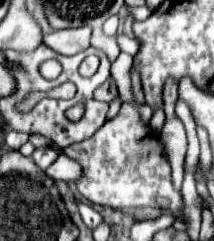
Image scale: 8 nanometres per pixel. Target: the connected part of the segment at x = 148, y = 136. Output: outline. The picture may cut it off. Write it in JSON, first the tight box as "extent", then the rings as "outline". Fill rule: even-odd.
{"extent":[63,105,183,211],"outline":[[[121,105],[115,119],[107,121],[93,137],[63,149],[83,167],[83,177],[77,181],[77,191],[91,203],[111,209],[129,207],[167,207],[171,211],[183,209],[181,193],[171,185],[171,167],[165,145],[157,133],[139,119],[133,105]]]}

